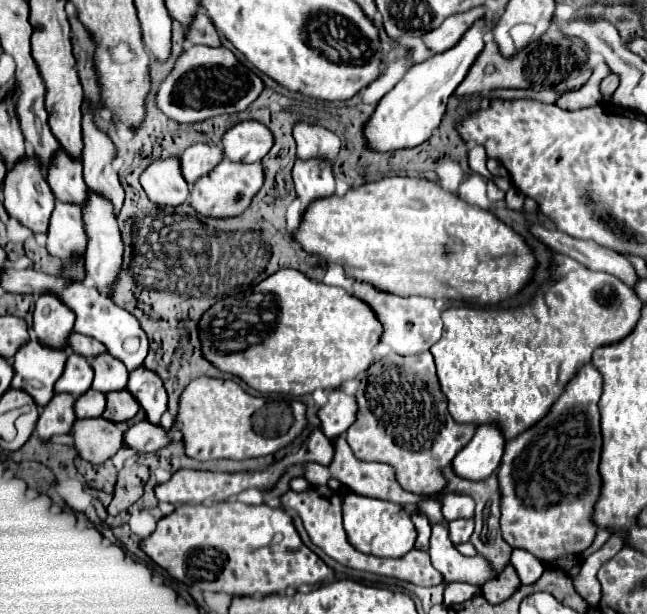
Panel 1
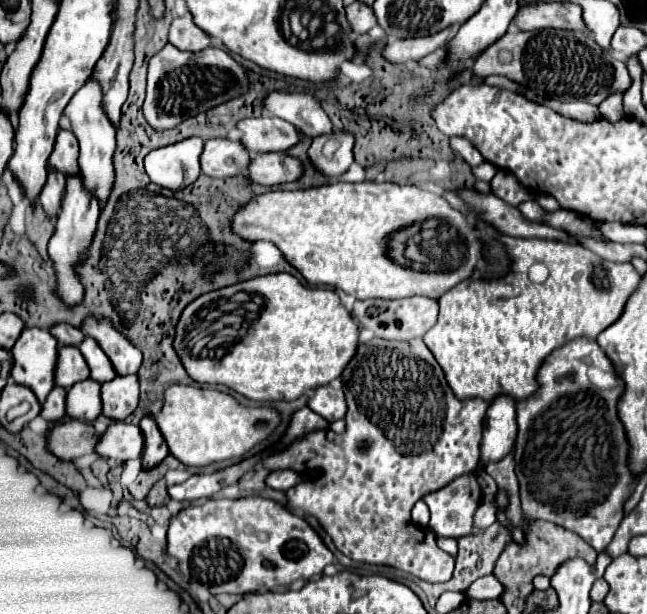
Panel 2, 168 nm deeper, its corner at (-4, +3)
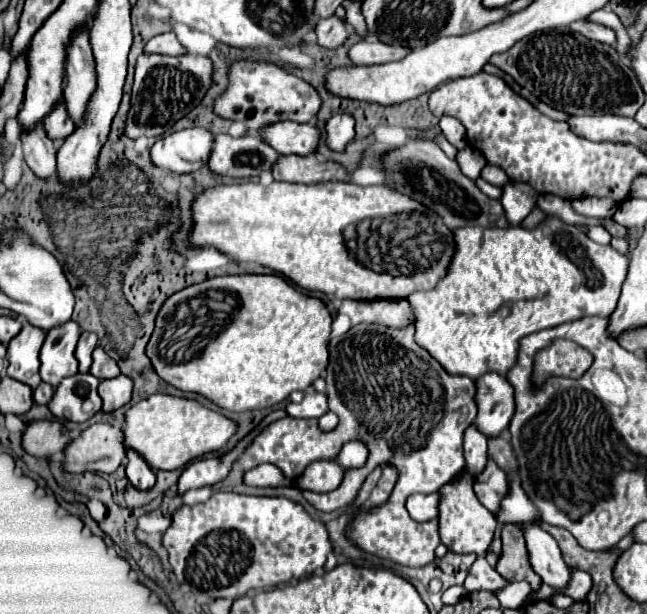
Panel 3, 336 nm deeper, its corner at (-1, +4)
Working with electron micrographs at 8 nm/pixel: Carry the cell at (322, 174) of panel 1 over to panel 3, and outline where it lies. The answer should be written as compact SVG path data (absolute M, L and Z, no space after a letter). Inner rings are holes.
M333 115L325 125L327 147L335 153L343 153L347 143L353 141L353 125L355 121L351 115Z

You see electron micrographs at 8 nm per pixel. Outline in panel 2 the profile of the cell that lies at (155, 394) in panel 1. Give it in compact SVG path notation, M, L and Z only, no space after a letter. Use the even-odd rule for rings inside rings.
M142 418L140 430L144 434L144 454L142 454L142 470L150 470L158 466L168 456L168 446L158 432L158 426L152 418Z

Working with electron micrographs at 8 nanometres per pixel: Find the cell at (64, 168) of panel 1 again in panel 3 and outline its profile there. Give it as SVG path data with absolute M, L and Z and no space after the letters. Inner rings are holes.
M59 103L57 109L53 109L53 113L49 117L45 117L43 127L45 127L45 133L49 139L65 139L75 131L73 125L69 125L69 117L65 117L63 103Z

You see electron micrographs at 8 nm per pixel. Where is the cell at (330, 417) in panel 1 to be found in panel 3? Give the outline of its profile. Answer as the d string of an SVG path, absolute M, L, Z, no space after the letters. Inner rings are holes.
M309 389L301 403L289 403L285 411L289 417L321 417L329 411L329 401L323 393Z

